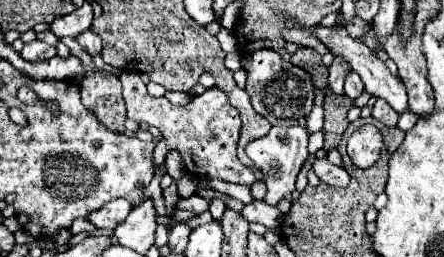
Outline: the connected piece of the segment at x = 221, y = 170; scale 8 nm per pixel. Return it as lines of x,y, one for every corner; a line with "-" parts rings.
123,71
121,75
123,83
123,97
127,103
127,117
137,123
153,125
161,131
163,139
167,141
169,151
179,151
185,169
191,175
209,175
217,177
227,183
239,183
245,187
251,187
255,181
255,175
249,167
245,167
237,159
237,141
239,141
239,113
229,105
229,99
221,89
213,87
207,89
203,95
193,97
187,105
171,105
165,97
151,97
147,93
145,83
141,81
139,73
135,71

